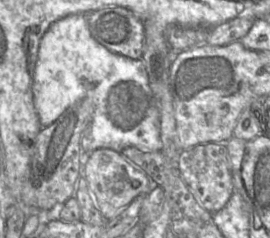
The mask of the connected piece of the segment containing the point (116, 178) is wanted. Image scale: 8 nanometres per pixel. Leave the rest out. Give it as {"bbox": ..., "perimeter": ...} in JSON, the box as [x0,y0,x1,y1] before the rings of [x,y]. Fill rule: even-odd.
{"bbox":[84,148,154,220],"perimeter":[[[107,148],[95,149],[90,153],[84,172],[96,205],[106,220],[114,218],[138,195],[150,192],[154,185],[143,171],[132,165],[121,153]]]}

